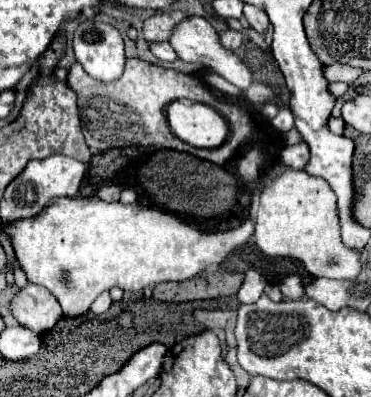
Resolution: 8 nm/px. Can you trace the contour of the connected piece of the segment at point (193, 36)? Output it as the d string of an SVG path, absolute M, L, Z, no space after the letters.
M192 16L190 20L180 22L180 26L176 26L176 30L174 30L172 38L170 38L170 44L176 50L176 54L180 56L180 60L184 60L184 62L198 62L198 64L210 68L212 72L216 72L218 76L226 78L228 82L234 82L240 88L246 88L248 82L252 82L250 68L244 64L244 60L240 56L236 56L232 50L226 50L222 46L220 34L204 18Z

